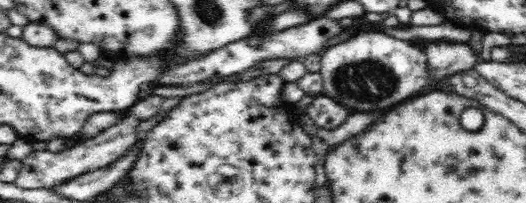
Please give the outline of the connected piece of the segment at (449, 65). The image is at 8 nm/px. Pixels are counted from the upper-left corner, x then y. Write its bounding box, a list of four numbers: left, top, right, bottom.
[425,40,478,83]

